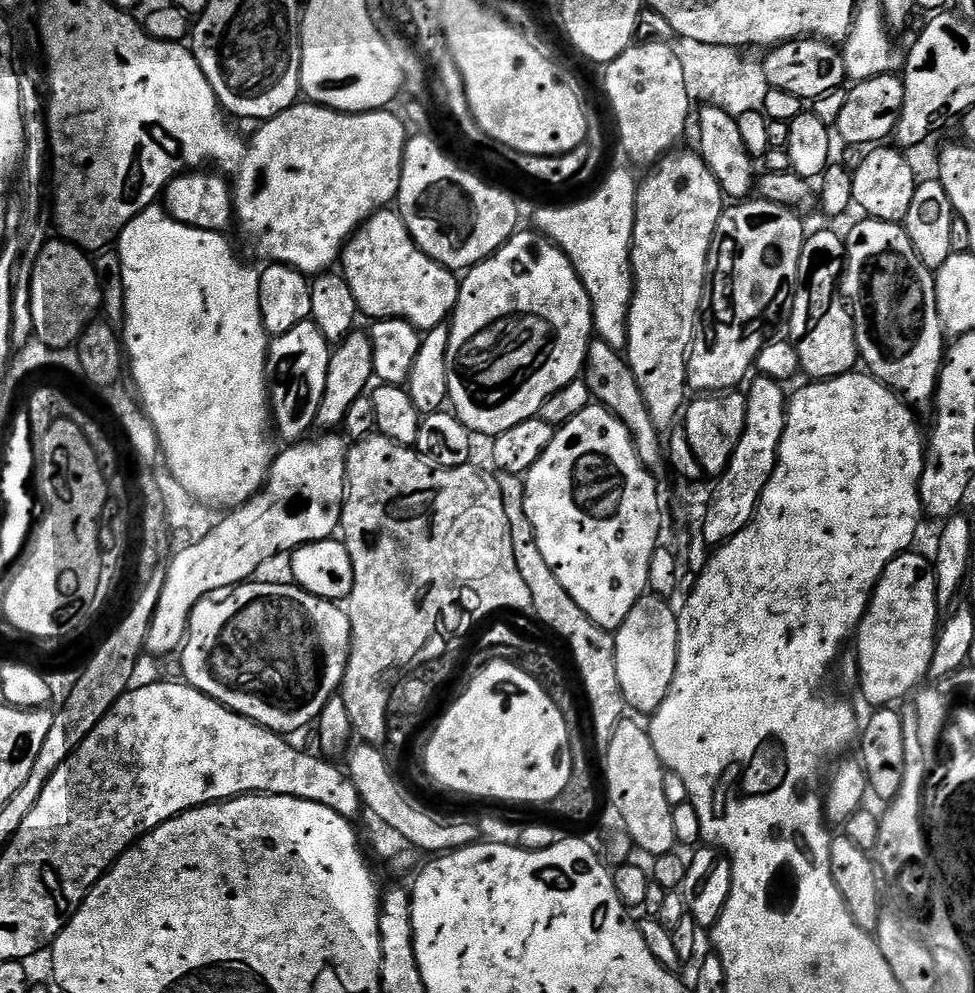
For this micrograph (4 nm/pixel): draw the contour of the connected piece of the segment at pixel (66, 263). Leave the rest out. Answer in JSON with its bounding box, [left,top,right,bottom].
[30,238,102,350]

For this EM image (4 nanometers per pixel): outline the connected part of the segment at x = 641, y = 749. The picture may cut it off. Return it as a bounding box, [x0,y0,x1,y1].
[602,722,677,857]

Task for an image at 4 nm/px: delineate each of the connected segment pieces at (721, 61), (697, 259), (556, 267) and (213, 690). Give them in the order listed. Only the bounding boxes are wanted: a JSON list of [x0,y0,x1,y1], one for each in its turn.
[[671,36,770,118],[626,150,726,434],[446,230,594,438],[178,583,352,732]]

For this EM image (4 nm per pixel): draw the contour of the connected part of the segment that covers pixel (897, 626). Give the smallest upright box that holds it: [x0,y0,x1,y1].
[854,550,942,706]

